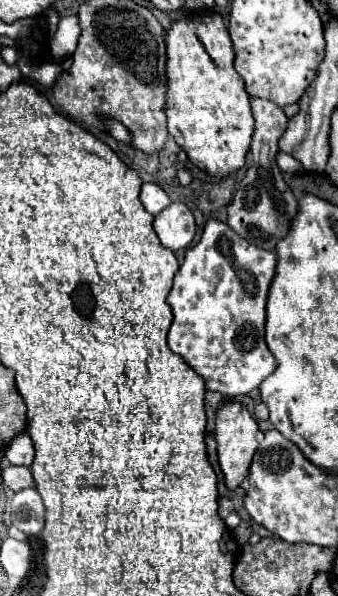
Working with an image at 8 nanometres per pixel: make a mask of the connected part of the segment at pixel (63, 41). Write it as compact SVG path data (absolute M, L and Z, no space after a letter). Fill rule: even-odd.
M62 17L58 23L58 31L54 33L50 41L50 53L56 61L62 61L70 57L76 49L78 37L80 37L80 23L76 17Z

